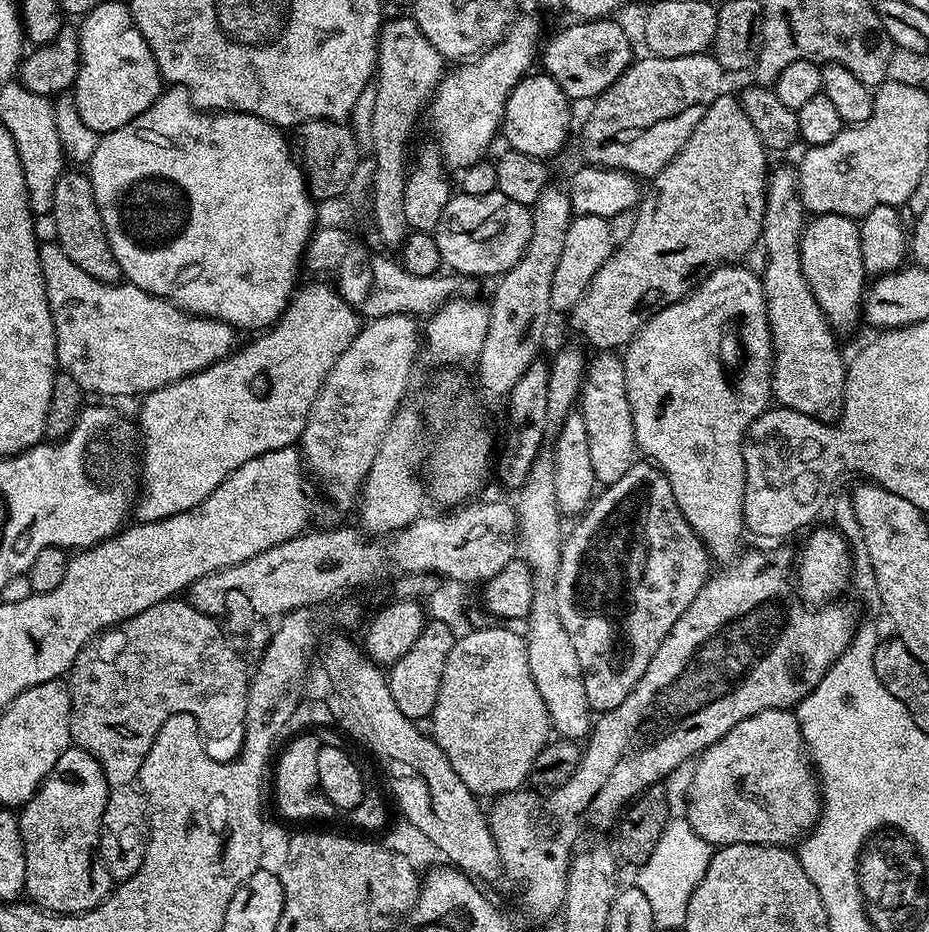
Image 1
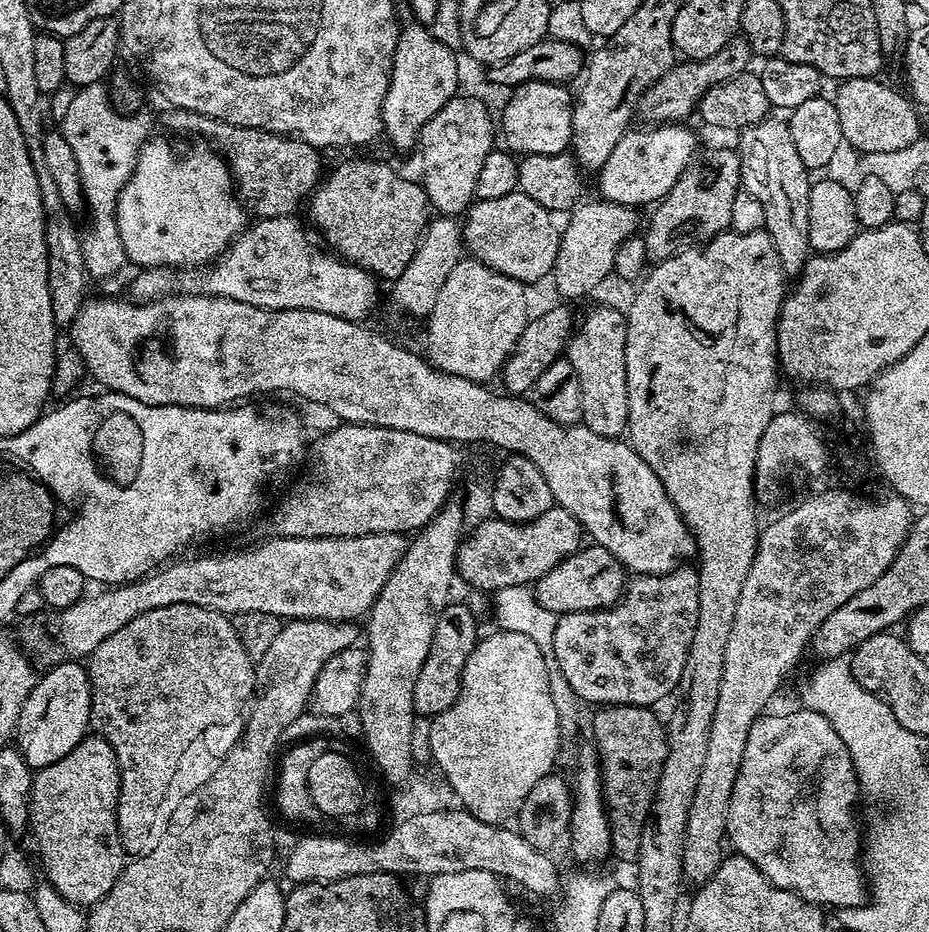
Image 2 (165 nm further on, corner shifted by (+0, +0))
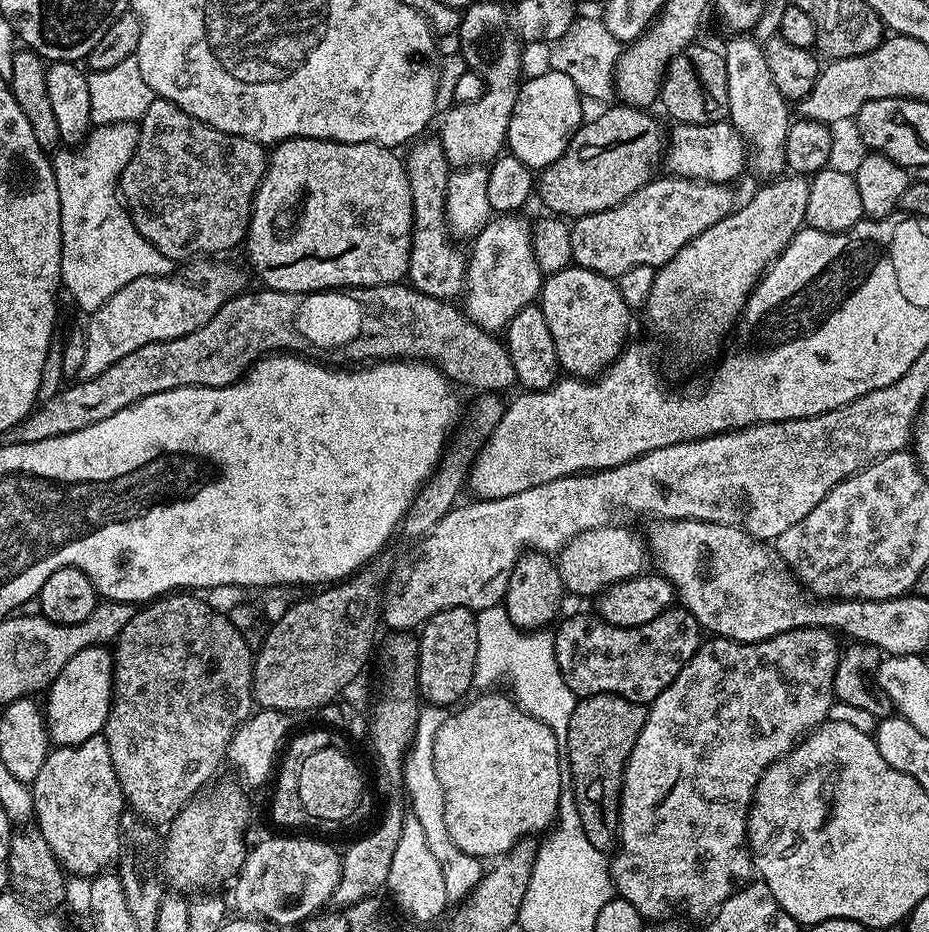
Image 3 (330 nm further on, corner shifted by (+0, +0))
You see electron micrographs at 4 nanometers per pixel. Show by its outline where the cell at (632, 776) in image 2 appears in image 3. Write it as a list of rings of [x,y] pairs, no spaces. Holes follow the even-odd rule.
[[[603,692],[597,696],[585,696],[577,699],[574,706],[574,714],[570,714],[570,730],[568,731],[568,738],[566,741],[566,768],[572,771],[572,781],[570,787],[576,793],[576,809],[582,818],[582,826],[586,830],[586,838],[590,838],[590,846],[594,846],[598,851],[605,854],[615,853],[620,839],[620,794],[624,789],[624,768],[628,765],[630,754],[634,750],[634,742],[638,738],[638,734],[644,725],[644,718],[646,715],[645,705],[635,704],[621,696],[615,696],[609,692]]]

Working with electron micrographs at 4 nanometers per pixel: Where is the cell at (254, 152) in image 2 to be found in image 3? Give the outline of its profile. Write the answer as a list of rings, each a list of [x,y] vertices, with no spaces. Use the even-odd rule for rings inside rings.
[[[159,98],[153,99],[138,123],[138,146],[118,185],[138,234],[173,262],[208,258],[243,245],[252,199],[268,168],[265,145],[226,134]]]

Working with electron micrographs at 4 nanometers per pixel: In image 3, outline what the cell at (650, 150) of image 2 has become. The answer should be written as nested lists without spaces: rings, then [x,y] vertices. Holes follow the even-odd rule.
[[[728,120],[713,124],[676,124],[666,140],[666,168],[673,176],[684,176],[687,180],[709,180],[715,184],[731,185],[743,174],[750,160],[748,145],[740,137],[740,132]]]

